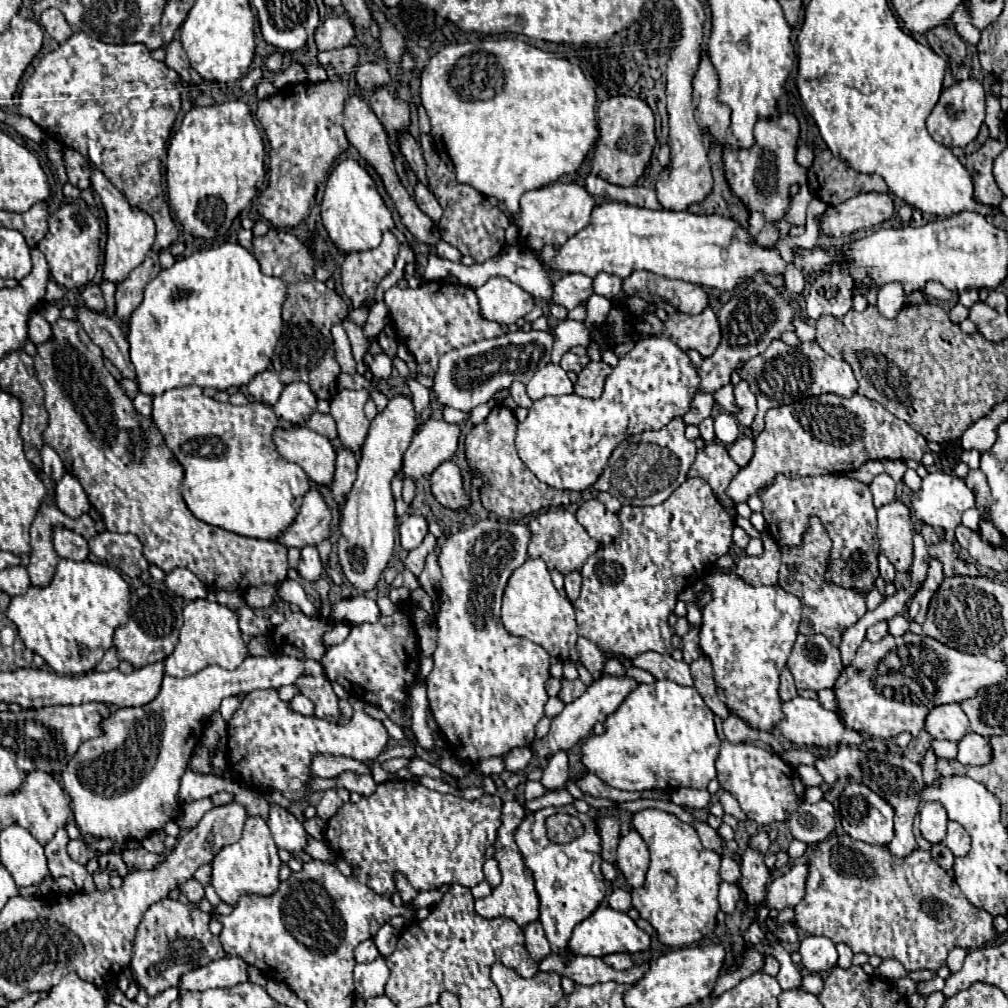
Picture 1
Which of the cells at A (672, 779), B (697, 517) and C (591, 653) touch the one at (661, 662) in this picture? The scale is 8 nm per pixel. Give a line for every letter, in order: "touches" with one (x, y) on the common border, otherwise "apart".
A: touches (675, 682)
B: touches (652, 651)
C: apart

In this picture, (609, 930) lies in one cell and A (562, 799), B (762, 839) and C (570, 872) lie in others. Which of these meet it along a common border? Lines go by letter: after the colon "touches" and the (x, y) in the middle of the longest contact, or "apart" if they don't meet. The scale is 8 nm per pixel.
A: apart
B: apart
C: touches (574, 928)

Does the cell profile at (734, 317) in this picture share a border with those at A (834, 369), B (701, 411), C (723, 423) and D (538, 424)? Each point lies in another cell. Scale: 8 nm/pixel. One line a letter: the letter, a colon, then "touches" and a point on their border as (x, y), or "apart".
A: touches (764, 350)
B: touches (706, 391)
C: apart
D: touches (700, 378)

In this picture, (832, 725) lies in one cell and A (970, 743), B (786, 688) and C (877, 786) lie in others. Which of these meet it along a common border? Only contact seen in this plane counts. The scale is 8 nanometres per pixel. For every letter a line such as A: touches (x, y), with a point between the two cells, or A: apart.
A: apart
B: touches (789, 699)
C: touches (848, 744)

